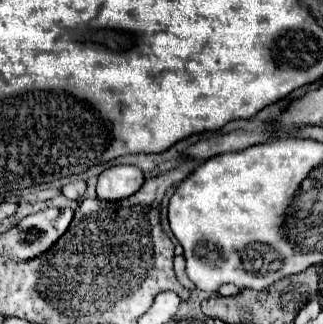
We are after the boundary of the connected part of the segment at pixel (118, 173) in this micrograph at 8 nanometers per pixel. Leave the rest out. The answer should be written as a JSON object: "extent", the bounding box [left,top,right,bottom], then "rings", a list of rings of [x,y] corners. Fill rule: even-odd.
{"extent":[97,165,145,201],"rings":[[[115,165],[105,169],[97,181],[97,197],[117,201],[131,197],[145,183],[145,173],[135,165]]]}

